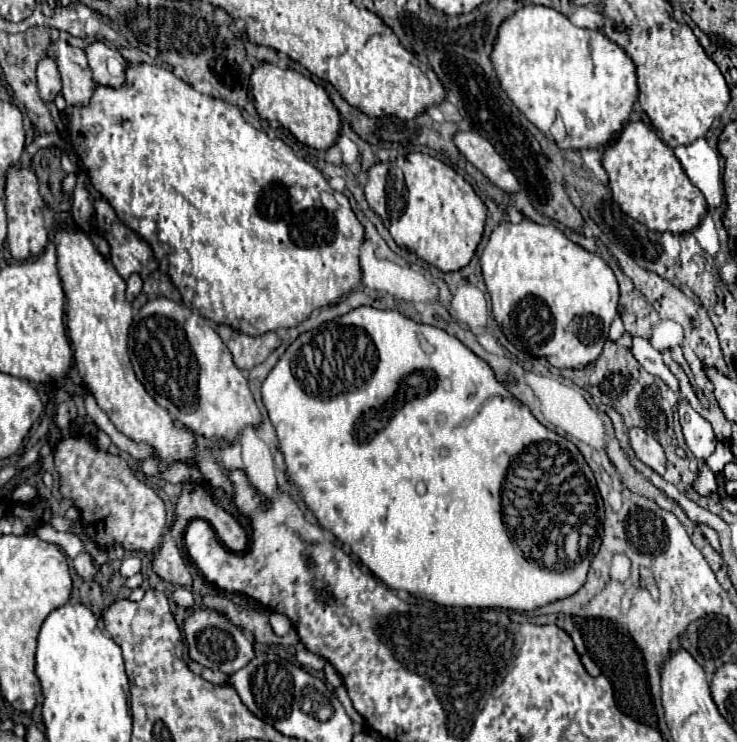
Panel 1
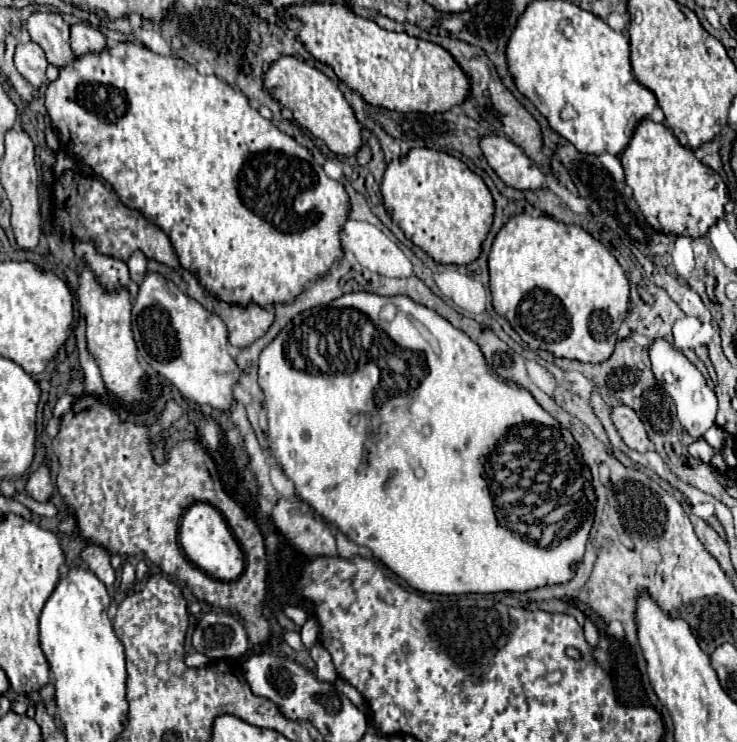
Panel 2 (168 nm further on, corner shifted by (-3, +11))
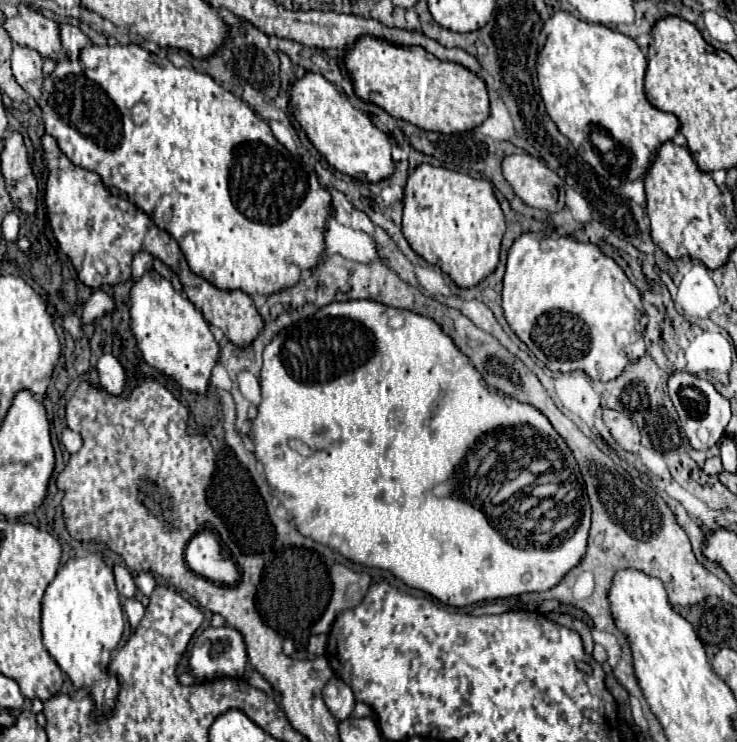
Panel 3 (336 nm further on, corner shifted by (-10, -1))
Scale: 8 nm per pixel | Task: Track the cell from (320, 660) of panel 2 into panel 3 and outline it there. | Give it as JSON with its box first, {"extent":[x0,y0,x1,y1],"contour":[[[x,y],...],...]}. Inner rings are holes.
{"extent":[323,676,355,720],"contour":[[[333,676],[325,688],[323,688],[323,700],[327,704],[327,708],[331,710],[331,714],[337,720],[345,720],[351,716],[353,708],[355,708],[355,696],[351,692],[351,688],[339,678]]]}

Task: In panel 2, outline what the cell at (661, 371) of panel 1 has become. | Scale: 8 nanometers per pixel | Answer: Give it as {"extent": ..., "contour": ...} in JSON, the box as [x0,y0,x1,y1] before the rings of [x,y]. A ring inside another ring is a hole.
{"extent":[650,340,718,438],"contour":[[[656,340],[650,346],[650,360],[652,360],[652,370],[656,380],[662,384],[662,388],[670,394],[670,398],[676,404],[680,424],[692,438],[700,438],[710,426],[714,426],[714,418],[718,410],[718,398],[714,390],[706,384],[706,378],[702,376],[702,372],[666,340]]]}

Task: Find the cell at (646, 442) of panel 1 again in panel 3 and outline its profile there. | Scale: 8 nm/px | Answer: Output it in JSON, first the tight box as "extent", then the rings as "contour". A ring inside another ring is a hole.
{"extent":[603,410,641,454],"contour":[[[603,410],[603,420],[611,436],[617,440],[617,444],[623,450],[639,454],[641,434],[639,434],[639,426],[631,420],[631,416],[627,416],[625,412],[617,412],[617,410]]]}

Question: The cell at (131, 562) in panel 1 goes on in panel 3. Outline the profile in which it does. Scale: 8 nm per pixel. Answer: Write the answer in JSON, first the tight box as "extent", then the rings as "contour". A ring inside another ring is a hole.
{"extent":[123,596,145,628],"contour":[[[133,596],[133,598],[127,598],[125,600],[125,606],[123,608],[125,608],[125,614],[127,614],[129,622],[131,622],[131,628],[135,628],[141,622],[143,614],[145,614],[145,606],[139,602],[137,596]]]}

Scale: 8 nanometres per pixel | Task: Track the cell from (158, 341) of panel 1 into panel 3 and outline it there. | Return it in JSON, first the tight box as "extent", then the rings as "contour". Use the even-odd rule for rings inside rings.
{"extent":[131,270,219,392],"contour":[[[155,270],[147,272],[139,282],[133,284],[131,322],[137,346],[149,366],[163,372],[189,392],[207,392],[213,366],[219,360],[219,344],[203,318],[203,312],[183,294],[175,292],[171,282],[159,276]]]}

